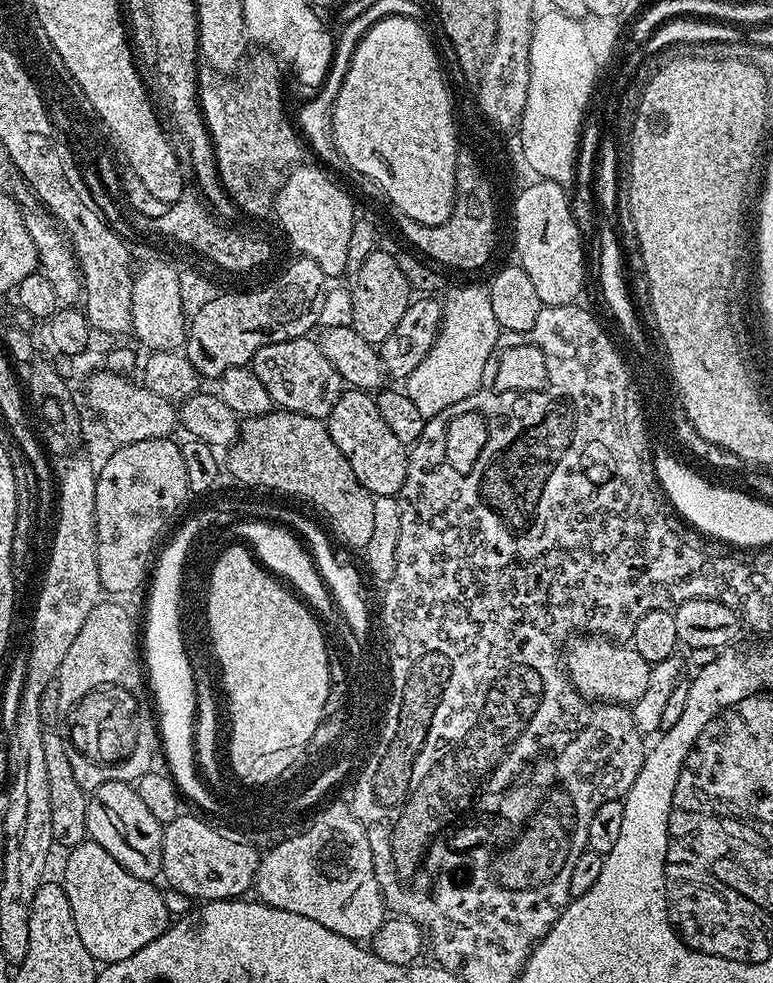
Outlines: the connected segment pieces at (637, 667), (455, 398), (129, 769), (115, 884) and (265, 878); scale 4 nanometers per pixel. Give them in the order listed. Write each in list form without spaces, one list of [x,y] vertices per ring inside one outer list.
[[[580,634],[571,641],[571,644],[563,653],[562,664],[569,681],[581,696],[595,698],[600,702],[630,706],[638,698],[642,698],[646,686],[650,686],[652,665],[627,643],[609,642],[595,634]]]
[[[468,284],[465,288],[456,288],[448,297],[443,297],[442,307],[444,317],[440,319],[440,333],[430,346],[430,354],[422,358],[422,362],[414,369],[414,374],[410,374],[406,381],[406,391],[410,402],[418,406],[418,411],[425,418],[434,414],[442,414],[442,410],[447,408],[455,409],[456,404],[467,396],[472,396],[481,391],[484,375],[489,371],[486,366],[486,358],[490,358],[490,350],[498,342],[502,331],[500,324],[494,318],[494,306],[490,306],[490,294],[488,288],[482,286],[479,288],[476,284]]]
[[[101,602],[94,606],[94,610],[90,610],[90,618],[86,618],[82,630],[78,630],[78,638],[74,638],[66,658],[62,658],[58,687],[59,719],[64,720],[62,735],[66,758],[70,758],[70,767],[74,769],[74,778],[78,778],[78,786],[91,794],[104,782],[135,782],[152,771],[150,760],[158,750],[158,720],[146,687],[138,628],[132,625],[132,616],[122,605]]]
[[[91,838],[67,853],[68,861],[64,864],[62,883],[66,890],[66,898],[70,898],[70,910],[74,910],[74,926],[78,926],[78,938],[82,938],[82,946],[90,950],[93,960],[107,966],[114,962],[122,962],[130,958],[130,954],[138,954],[142,946],[154,942],[166,931],[170,923],[170,915],[163,901],[163,891],[153,881],[143,880],[130,874],[102,846],[98,846]]]
[[[340,804],[333,808],[328,806],[324,808],[324,812],[323,820],[320,820],[311,835],[299,838],[289,835],[277,848],[261,855],[254,885],[254,892],[257,892],[255,895],[259,903],[278,910],[290,910],[290,914],[302,914],[326,926],[326,930],[334,930],[334,934],[342,934],[357,942],[371,941],[372,935],[384,924],[386,909],[378,878],[374,874],[374,854],[370,854],[370,838],[345,805],[344,808]]]

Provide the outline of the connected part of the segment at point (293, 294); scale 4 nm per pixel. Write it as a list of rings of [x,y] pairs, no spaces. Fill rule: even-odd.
[[[308,256],[295,257],[295,261],[283,269],[280,279],[274,281],[274,290],[260,292],[252,296],[226,296],[214,299],[212,304],[193,313],[188,335],[184,344],[184,353],[187,360],[194,366],[197,375],[203,379],[218,380],[222,373],[228,369],[245,367],[252,361],[254,354],[268,344],[274,342],[290,341],[294,338],[308,336],[319,325],[328,289],[328,278],[322,272],[318,262]]]

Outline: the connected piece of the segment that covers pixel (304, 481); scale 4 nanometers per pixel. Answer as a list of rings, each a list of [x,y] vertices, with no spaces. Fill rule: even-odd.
[[[273,410],[261,416],[247,417],[239,425],[238,435],[231,448],[226,452],[226,465],[236,482],[252,488],[269,488],[272,492],[285,492],[288,496],[297,496],[308,504],[313,504],[328,519],[331,535],[348,548],[363,550],[366,542],[370,542],[374,527],[374,497],[366,491],[362,482],[350,470],[350,462],[346,462],[346,454],[338,450],[334,438],[330,438],[328,425],[306,414]]]

